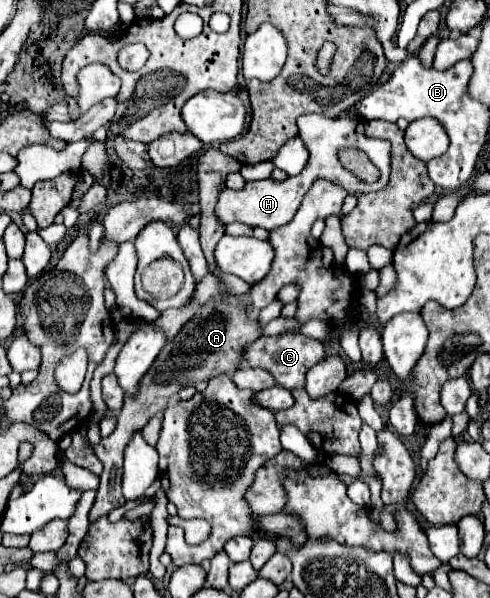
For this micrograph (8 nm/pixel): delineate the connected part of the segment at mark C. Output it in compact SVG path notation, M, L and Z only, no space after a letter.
M284 334L284 336L272 336L272 338L258 338L258 340L250 342L244 348L242 366L264 368L274 376L274 380L282 388L296 390L296 388L304 388L306 372L324 358L326 358L326 346L320 340L314 340L314 338L308 338L302 334Z

